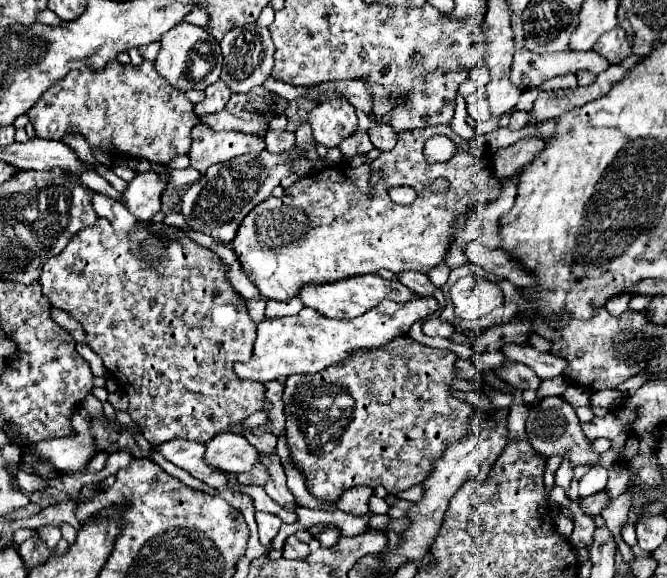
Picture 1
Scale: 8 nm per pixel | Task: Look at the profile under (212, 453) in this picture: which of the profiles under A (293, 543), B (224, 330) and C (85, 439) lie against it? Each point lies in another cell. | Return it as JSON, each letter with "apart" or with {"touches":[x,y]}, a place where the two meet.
{"A":"apart","B":{"touches":[217,434]},"C":"apart"}

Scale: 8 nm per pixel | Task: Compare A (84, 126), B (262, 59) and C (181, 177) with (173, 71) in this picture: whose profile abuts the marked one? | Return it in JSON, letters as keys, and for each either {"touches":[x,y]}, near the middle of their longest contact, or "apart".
{"A":{"touches":[167,79]},"B":{"touches":[222,59]},"C":"apart"}

